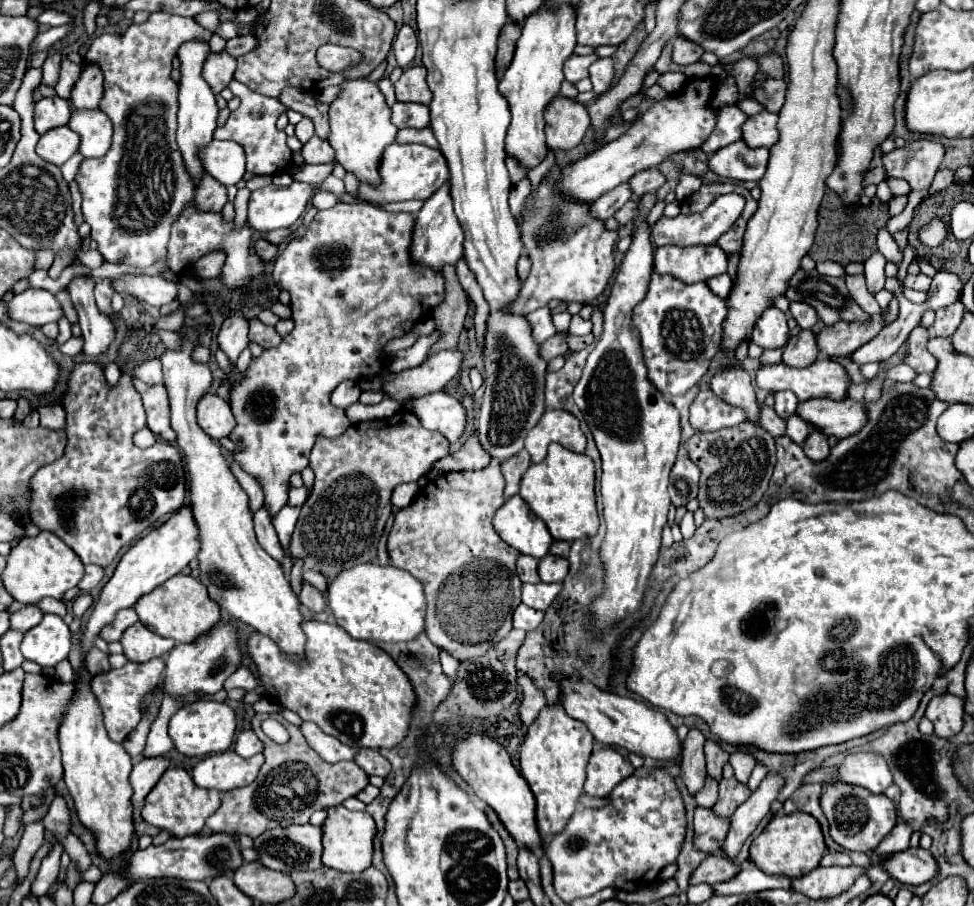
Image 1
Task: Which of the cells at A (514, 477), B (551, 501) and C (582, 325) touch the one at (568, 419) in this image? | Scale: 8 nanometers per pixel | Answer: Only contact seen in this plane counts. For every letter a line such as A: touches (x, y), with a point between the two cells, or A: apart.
A: touches (529, 455)
B: touches (561, 446)
C: apart

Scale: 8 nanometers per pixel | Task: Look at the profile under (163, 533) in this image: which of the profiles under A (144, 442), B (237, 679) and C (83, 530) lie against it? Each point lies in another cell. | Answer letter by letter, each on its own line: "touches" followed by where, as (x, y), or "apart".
A: apart
B: apart
C: touches (139, 536)

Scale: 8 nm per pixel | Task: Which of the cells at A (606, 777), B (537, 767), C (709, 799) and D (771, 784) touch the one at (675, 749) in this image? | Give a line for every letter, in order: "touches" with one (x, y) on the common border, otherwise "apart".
A: touches (606, 745)
B: touches (579, 720)
C: apart
D: apart

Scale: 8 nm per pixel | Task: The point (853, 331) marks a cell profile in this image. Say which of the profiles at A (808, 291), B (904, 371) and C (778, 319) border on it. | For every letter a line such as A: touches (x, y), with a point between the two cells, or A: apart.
A: touches (850, 322)
B: apart
C: apart

